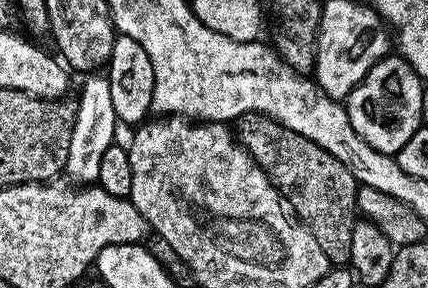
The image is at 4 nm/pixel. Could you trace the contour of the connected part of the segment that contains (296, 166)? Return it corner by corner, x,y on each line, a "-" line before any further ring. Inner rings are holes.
247,115
237,125
236,136
243,150
266,172
294,216
320,243
320,251
328,255
331,266
349,266
359,186
352,171
340,159
328,155
324,147
304,139
304,135
296,135
296,131
288,131
288,127
271,117

